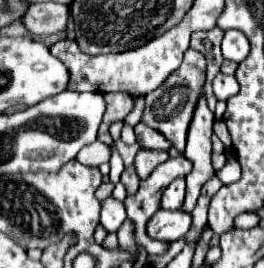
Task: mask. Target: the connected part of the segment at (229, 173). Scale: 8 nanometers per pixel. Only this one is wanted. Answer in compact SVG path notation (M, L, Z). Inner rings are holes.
M227 159L227 163L223 165L221 171L217 171L217 177L223 181L223 183L235 183L239 181L239 175L241 175L241 167L237 163L237 159Z

